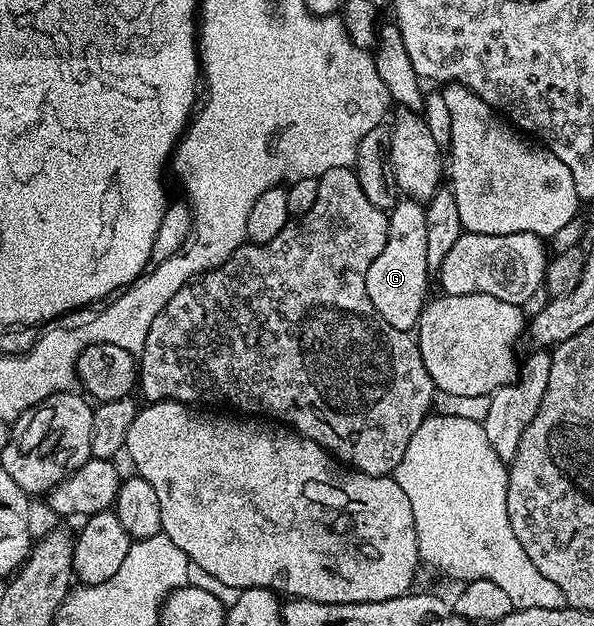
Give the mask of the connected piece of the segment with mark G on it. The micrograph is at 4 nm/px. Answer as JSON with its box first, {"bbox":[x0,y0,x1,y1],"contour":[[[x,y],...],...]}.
{"bbox":[365,197,429,332],"contour":[[[406,197],[391,208],[387,221],[389,233],[385,241],[385,249],[377,253],[377,261],[369,265],[369,273],[365,277],[365,289],[369,293],[369,301],[373,301],[373,309],[393,325],[393,329],[410,332],[418,324],[425,304],[428,302],[427,250],[429,244],[425,238],[425,207],[415,200]]]}

